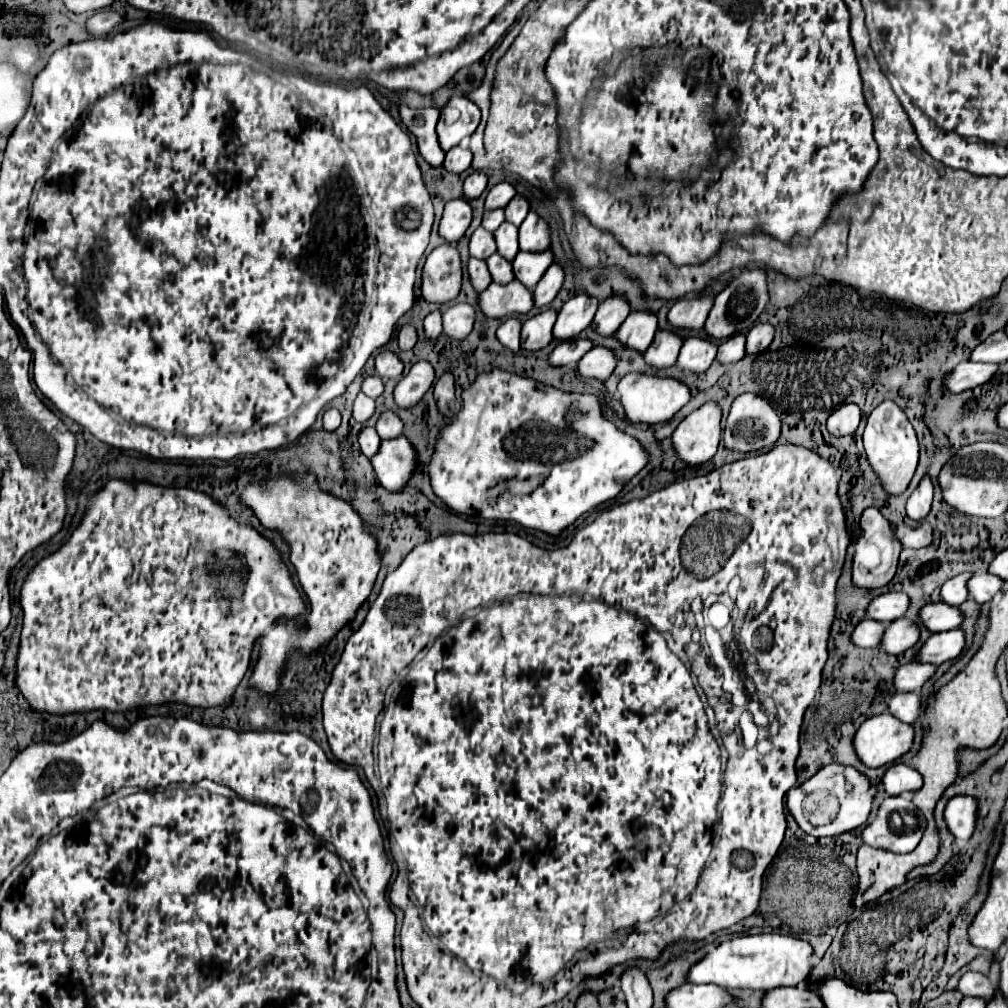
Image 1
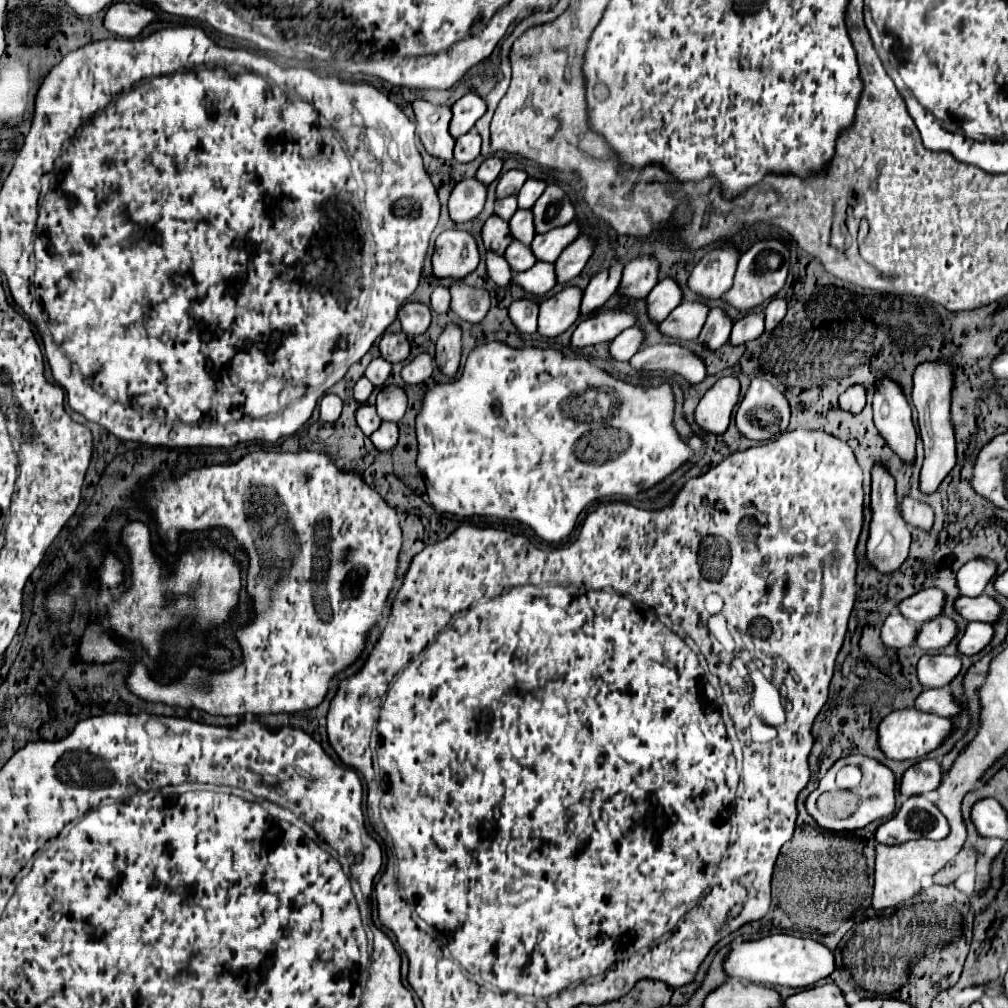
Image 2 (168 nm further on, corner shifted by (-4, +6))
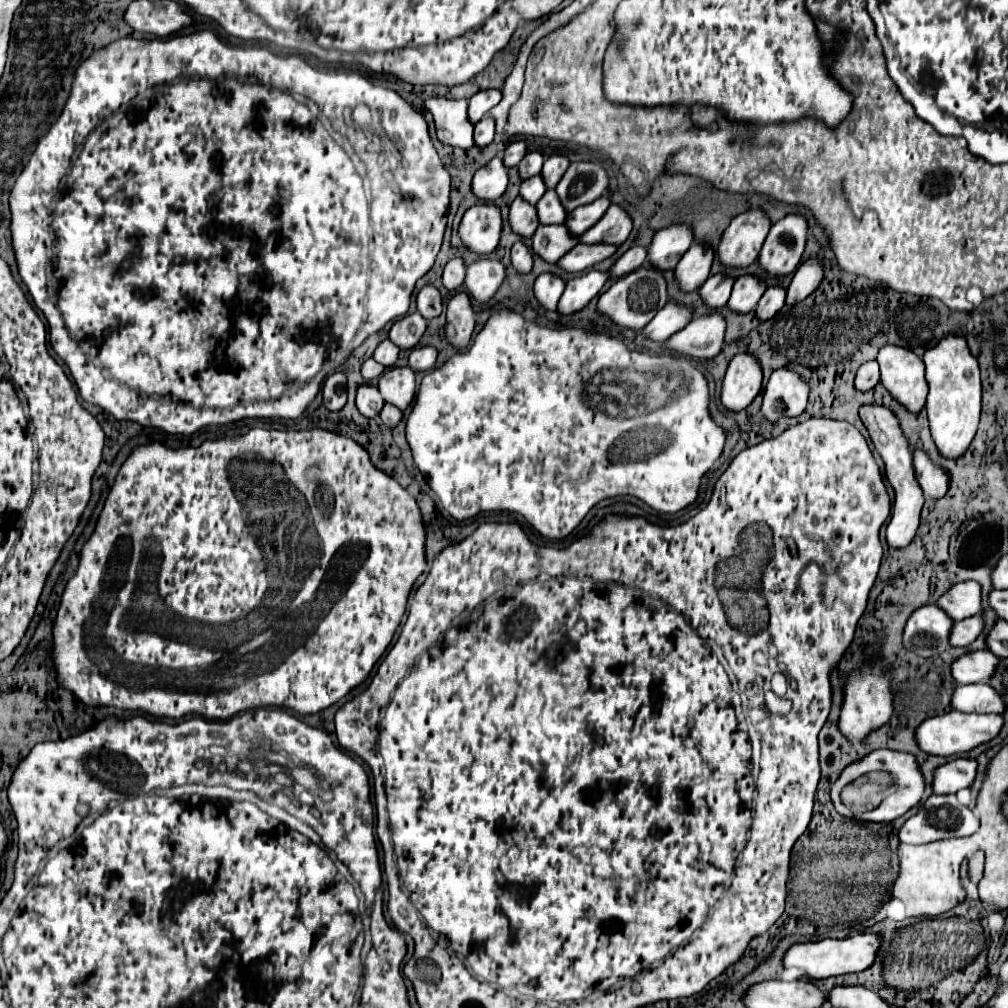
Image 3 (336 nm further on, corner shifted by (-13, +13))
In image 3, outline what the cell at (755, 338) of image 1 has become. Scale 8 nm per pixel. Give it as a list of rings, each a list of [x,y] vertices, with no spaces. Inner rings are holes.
[[[810,259],[806,263],[802,263],[794,277],[792,283],[788,287],[786,293],[786,305],[796,305],[802,299],[806,299],[822,281],[822,261],[820,259]]]

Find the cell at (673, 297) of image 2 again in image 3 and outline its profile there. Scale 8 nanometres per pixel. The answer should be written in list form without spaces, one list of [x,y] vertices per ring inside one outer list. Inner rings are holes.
[[[692,245],[674,269],[674,281],[676,281],[678,289],[682,293],[698,291],[700,285],[710,275],[712,259],[714,259],[712,249],[706,249],[706,245]]]

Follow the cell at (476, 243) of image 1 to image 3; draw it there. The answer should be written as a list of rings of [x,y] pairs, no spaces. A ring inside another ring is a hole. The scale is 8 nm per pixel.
[[[520,197],[514,199],[514,203],[510,205],[508,223],[510,223],[510,229],[518,237],[522,237],[524,241],[528,241],[532,237],[534,229],[538,227],[538,217],[534,213],[534,205],[526,205],[526,201],[522,201]]]

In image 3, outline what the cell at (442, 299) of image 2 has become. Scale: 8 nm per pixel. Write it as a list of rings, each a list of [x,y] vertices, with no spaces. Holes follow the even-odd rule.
[[[462,259],[448,261],[448,265],[444,267],[444,273],[442,273],[442,285],[448,291],[450,289],[458,289],[464,283],[464,273],[466,273],[466,267],[464,267]]]

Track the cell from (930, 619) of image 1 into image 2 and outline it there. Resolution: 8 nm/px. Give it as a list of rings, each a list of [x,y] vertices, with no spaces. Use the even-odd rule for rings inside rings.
[[[961,596],[955,602],[959,614],[971,622],[971,620],[979,620],[979,622],[987,622],[987,624],[995,624],[1001,614],[1003,614],[1003,606],[993,598],[993,596],[977,596],[977,598],[965,598]]]

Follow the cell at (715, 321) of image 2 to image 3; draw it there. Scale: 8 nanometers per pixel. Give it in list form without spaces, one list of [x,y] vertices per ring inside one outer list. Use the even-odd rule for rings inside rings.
[[[752,275],[738,277],[734,283],[734,289],[732,289],[732,295],[728,299],[728,309],[738,315],[750,313],[756,309],[764,291],[766,291],[766,285],[760,279],[752,277]]]

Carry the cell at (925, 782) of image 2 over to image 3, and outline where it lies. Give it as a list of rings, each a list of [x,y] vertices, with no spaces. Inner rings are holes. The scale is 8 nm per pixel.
[[[952,759],[946,765],[940,765],[934,771],[934,779],[932,779],[932,789],[938,795],[946,795],[946,793],[956,793],[958,789],[966,789],[972,785],[976,775],[976,761],[974,759]]]

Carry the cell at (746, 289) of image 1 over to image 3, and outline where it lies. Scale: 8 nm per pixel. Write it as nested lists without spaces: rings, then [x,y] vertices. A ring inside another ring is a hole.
[[[786,215],[774,223],[758,255],[760,271],[776,281],[794,273],[802,261],[806,233],[808,223],[802,215]]]

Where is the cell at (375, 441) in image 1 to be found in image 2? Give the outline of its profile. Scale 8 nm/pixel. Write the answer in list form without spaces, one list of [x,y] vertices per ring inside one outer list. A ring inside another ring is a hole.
[[[361,404],[355,412],[355,418],[357,418],[357,426],[363,430],[365,436],[371,436],[381,426],[381,418],[377,416],[375,406],[369,404]]]

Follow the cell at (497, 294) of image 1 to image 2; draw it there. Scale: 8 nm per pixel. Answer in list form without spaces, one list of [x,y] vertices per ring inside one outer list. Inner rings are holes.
[[[537,262],[529,272],[519,272],[513,274],[513,282],[521,284],[529,294],[533,296],[543,296],[551,288],[555,288],[555,264],[549,262]]]

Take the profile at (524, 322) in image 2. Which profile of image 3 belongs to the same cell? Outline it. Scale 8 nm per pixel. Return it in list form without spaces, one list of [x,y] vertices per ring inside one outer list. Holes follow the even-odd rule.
[[[542,273],[534,281],[534,297],[546,311],[556,311],[556,303],[562,295],[562,289],[564,289],[564,281],[550,273]]]

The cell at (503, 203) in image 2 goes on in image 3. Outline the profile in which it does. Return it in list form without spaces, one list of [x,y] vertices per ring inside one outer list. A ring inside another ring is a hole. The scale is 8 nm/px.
[[[540,175],[530,177],[530,179],[522,181],[522,185],[520,185],[520,197],[522,197],[526,203],[530,203],[530,205],[536,205],[544,191],[546,191],[546,187],[542,185],[542,177],[540,177]]]

